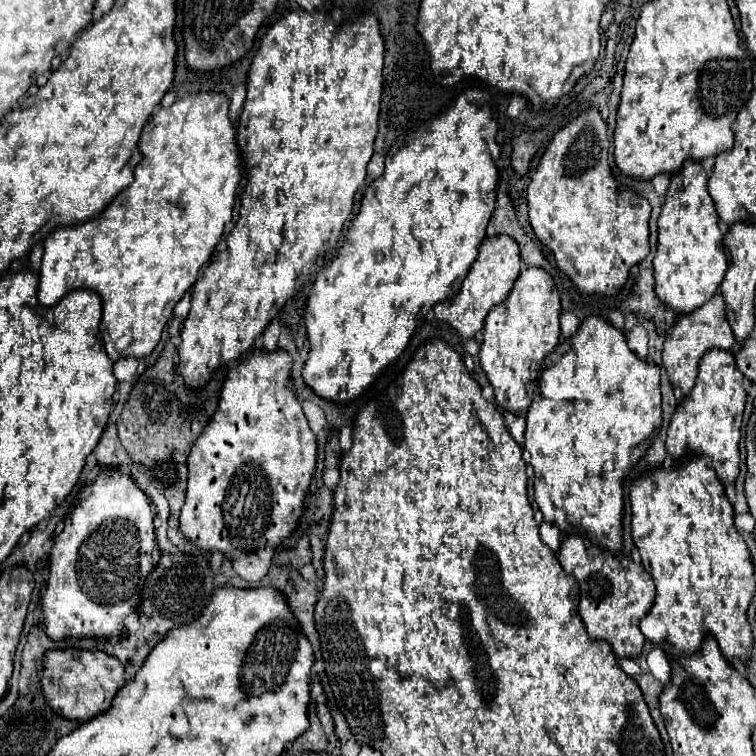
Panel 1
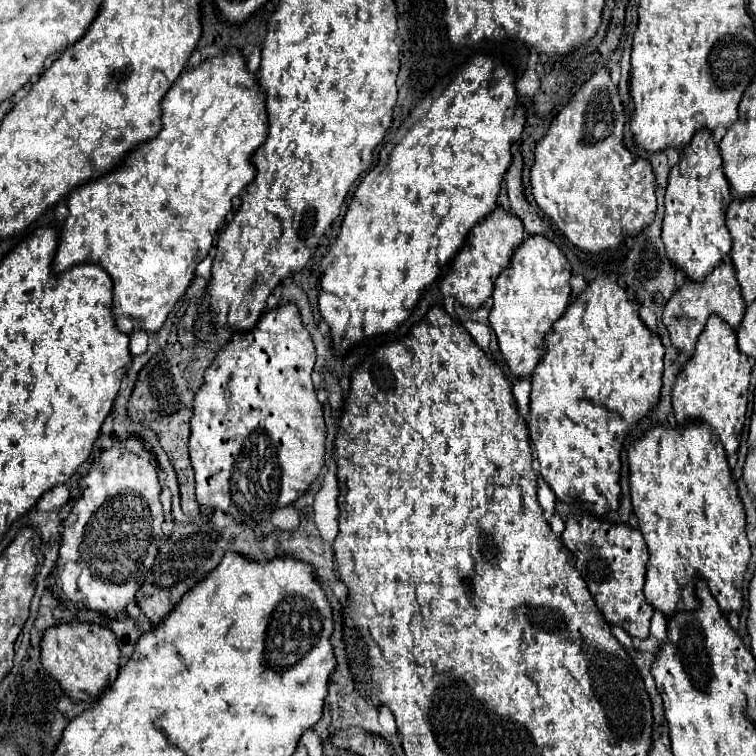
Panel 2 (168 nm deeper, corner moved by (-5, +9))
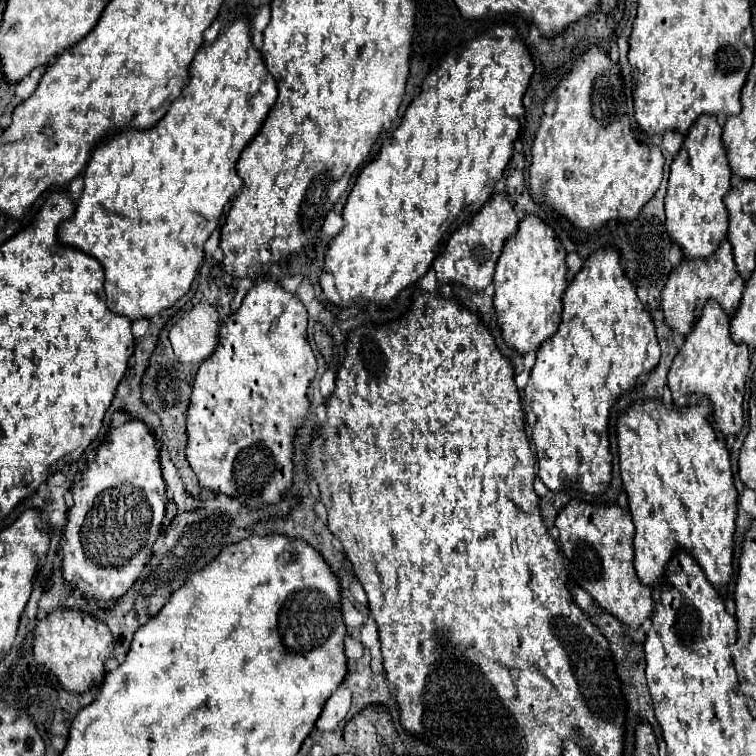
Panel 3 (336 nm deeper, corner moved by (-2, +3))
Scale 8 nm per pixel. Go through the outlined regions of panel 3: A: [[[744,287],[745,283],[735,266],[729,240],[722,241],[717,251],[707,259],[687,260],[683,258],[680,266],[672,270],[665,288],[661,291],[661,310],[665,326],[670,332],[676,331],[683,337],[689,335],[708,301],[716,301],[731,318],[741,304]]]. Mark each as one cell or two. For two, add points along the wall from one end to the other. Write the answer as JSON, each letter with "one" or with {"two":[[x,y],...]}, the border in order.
{"A":"one"}

